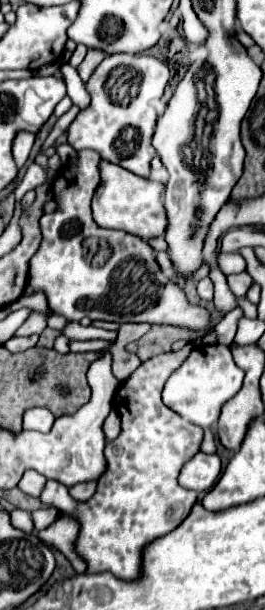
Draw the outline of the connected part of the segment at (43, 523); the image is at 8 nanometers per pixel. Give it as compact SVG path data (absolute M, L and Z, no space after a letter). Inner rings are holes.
M43 507L43 509L33 511L31 517L33 517L33 523L35 523L35 529L41 531L41 529L49 527L57 519L57 511L53 507Z

